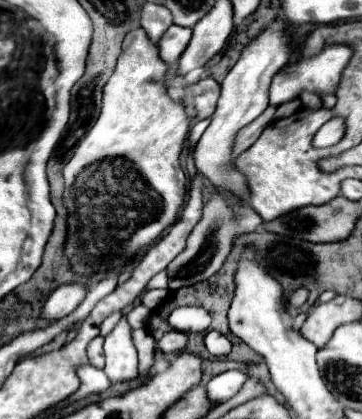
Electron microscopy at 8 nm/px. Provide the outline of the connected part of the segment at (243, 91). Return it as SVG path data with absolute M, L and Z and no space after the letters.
M267 29L245 47L237 65L227 73L227 77L221 83L221 99L211 117L211 125L205 129L195 149L195 167L229 201L229 207L239 207L243 201L249 199L247 179L233 163L235 137L241 131L241 127L255 121L267 109L271 79L291 59L291 55L293 45L289 41L289 35L283 31Z

